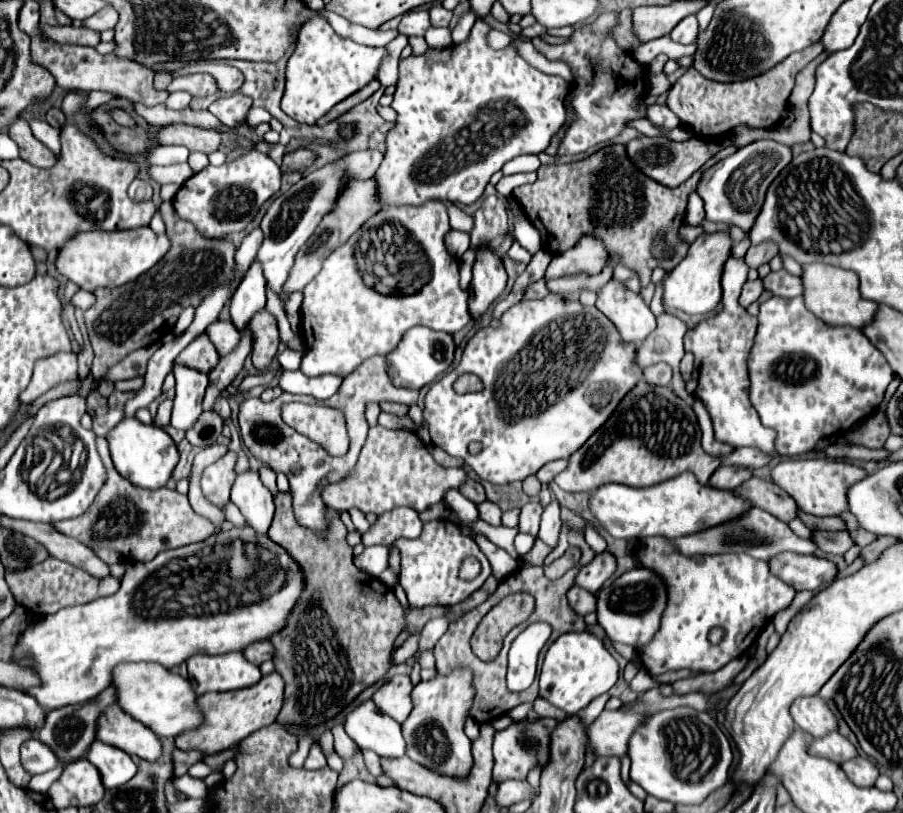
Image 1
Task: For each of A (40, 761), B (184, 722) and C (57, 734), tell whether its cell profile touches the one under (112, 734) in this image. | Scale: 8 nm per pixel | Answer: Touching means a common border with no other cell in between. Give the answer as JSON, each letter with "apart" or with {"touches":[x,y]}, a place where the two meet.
{"A":"apart","B":{"touches":[139,720]},"C":{"touches":[100,717]}}

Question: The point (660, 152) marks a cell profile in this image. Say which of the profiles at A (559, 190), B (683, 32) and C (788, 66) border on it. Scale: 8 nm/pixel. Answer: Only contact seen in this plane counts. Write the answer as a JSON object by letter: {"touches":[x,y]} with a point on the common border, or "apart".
{"A":{"touches":[649,175]},"B":"apart","C":{"touches":[704,136]}}

